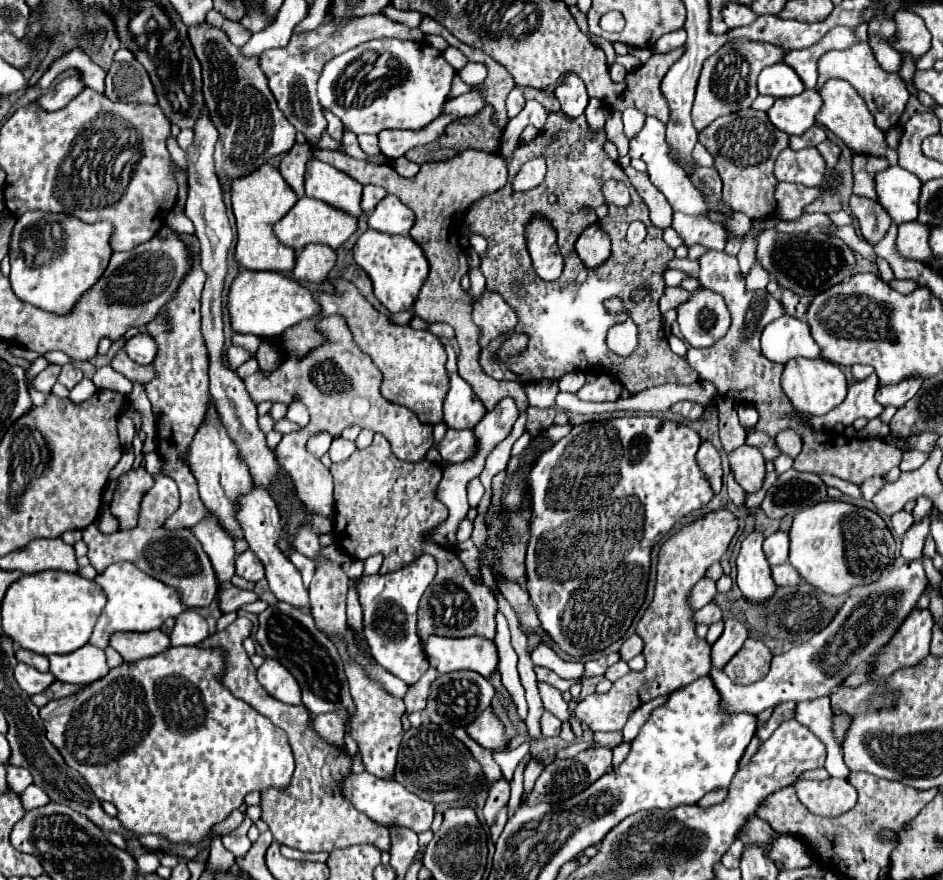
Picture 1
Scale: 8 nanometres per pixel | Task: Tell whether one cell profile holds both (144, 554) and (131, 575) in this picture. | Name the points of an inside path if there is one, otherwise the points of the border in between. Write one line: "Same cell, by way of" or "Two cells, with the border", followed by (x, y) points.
Two cells, with the border (99, 574), (103, 573), (110, 565), (120, 561), (129, 561), (150, 577), (158, 579), (164, 585), (178, 590), (180, 601), (187, 608)

